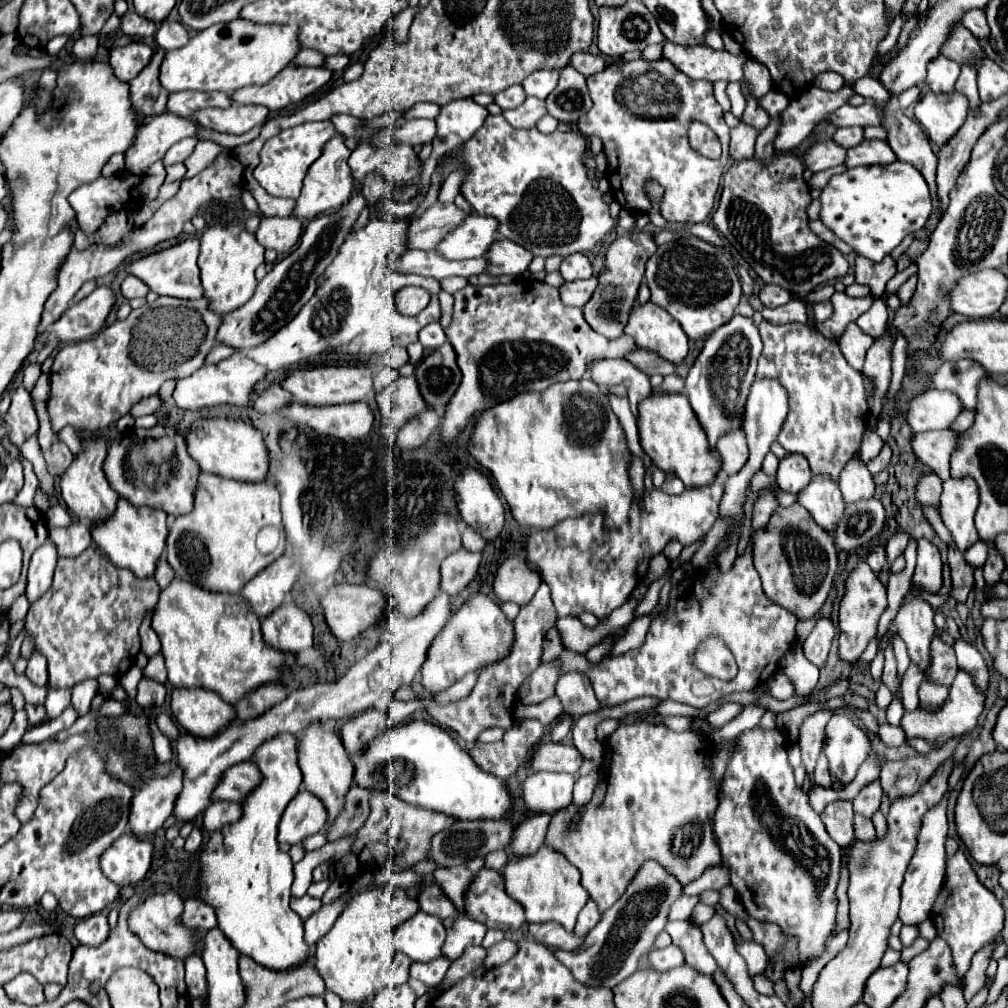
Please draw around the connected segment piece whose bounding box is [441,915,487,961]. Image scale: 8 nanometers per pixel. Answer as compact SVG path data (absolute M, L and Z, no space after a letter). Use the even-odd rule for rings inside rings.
M461 915L455 919L453 927L447 929L447 939L441 947L443 957L447 957L449 961L455 961L457 957L463 955L463 949L467 945L481 945L483 937L487 933L487 927Z

